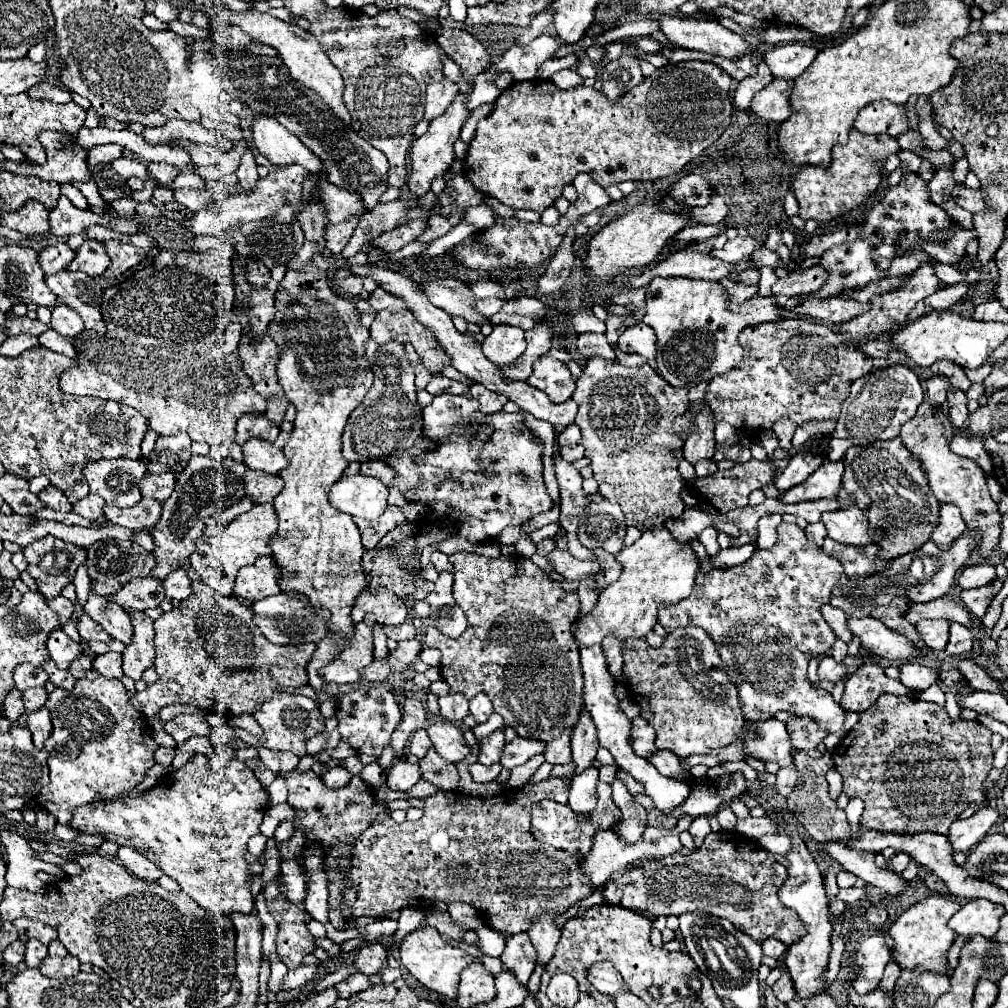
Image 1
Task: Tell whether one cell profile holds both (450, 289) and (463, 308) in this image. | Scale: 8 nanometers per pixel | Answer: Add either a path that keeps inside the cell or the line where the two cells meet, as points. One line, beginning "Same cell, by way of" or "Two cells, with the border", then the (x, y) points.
Same cell, by way of (451, 301)

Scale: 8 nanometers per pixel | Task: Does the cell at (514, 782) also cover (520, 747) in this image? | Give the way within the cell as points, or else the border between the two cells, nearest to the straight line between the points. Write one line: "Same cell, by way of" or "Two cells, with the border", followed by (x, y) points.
Two cells, with the border (511, 770), (515, 769), (516, 767), (522, 766), (523, 764), (525, 764), (525, 762), (527, 762), (527, 760), (530, 760), (537, 754), (543, 753)

